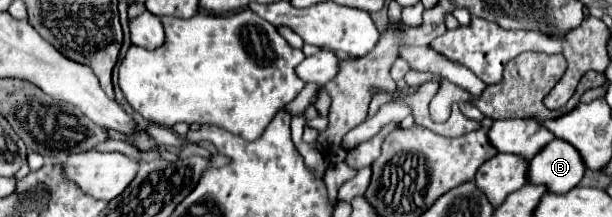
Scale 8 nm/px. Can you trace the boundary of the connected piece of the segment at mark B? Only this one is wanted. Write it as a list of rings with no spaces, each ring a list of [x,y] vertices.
[[[565,140],[549,142],[529,164],[529,182],[545,184],[549,192],[563,194],[579,184],[585,174],[585,162],[577,148]]]

